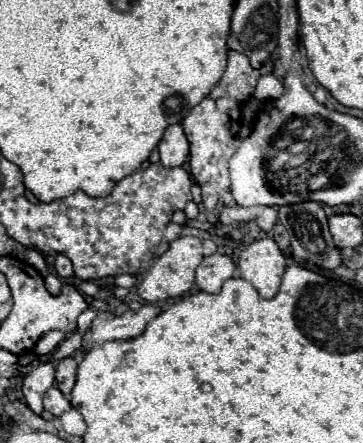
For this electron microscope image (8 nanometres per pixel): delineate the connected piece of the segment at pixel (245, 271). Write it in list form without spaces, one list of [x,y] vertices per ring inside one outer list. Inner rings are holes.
[[[262,237],[242,251],[238,269],[240,275],[250,281],[264,299],[270,299],[278,293],[280,287],[280,277],[284,273],[284,255],[272,239]]]

